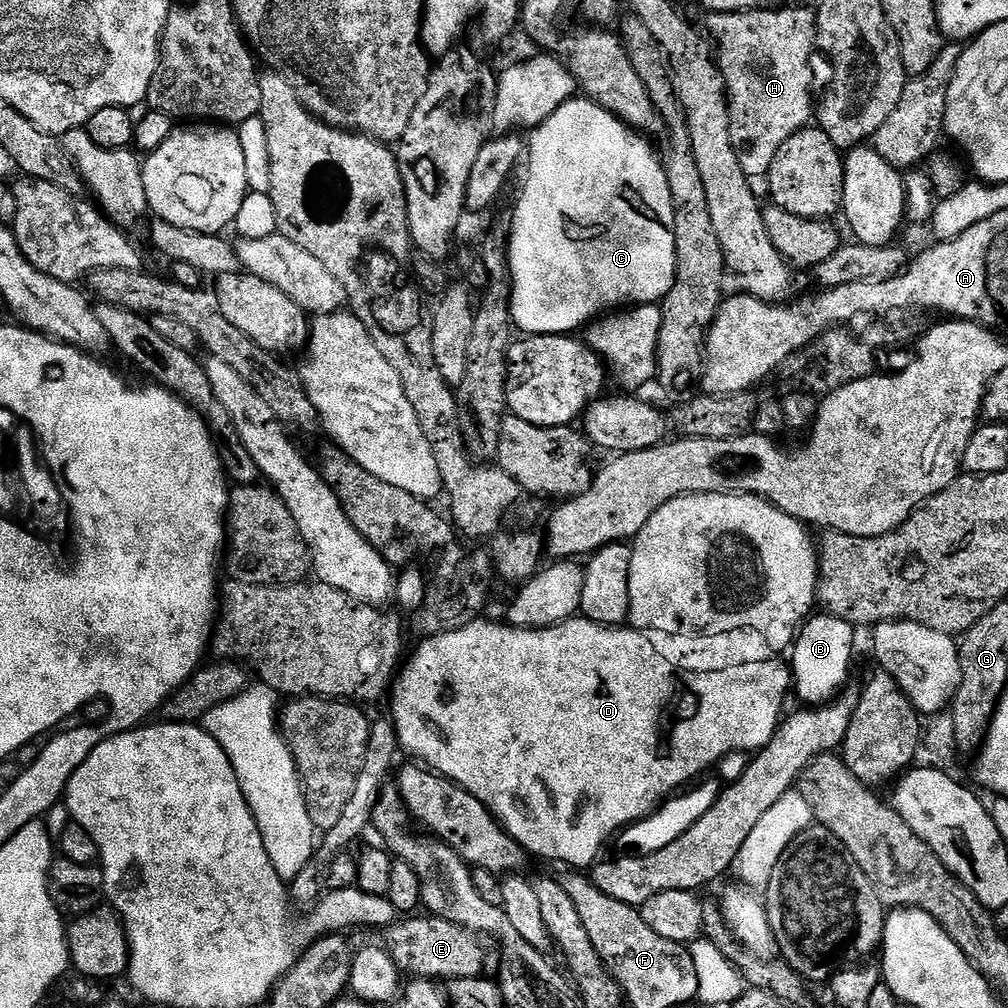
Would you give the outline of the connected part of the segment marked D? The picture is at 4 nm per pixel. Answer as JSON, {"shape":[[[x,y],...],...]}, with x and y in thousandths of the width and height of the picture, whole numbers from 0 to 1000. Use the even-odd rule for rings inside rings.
{"shape":[[[477,613],[470,616],[468,619],[463,619],[457,623],[452,623],[448,627],[436,627],[433,631],[425,631],[413,643],[413,648],[405,655],[405,660],[396,664],[395,670],[391,675],[391,682],[388,684],[387,691],[389,690],[389,707],[387,713],[390,720],[393,722],[393,733],[397,735],[397,741],[403,747],[409,749],[410,755],[416,756],[418,759],[424,760],[428,765],[435,770],[441,770],[444,774],[448,774],[455,780],[461,782],[466,788],[470,788],[470,792],[474,792],[479,798],[488,805],[489,810],[496,814],[497,821],[510,830],[521,845],[529,850],[537,849],[540,853],[553,853],[556,857],[568,857],[568,862],[579,863],[584,859],[592,856],[591,848],[595,845],[595,840],[605,834],[616,823],[624,818],[630,818],[632,815],[643,810],[658,795],[660,792],[666,791],[674,778],[679,778],[682,774],[689,772],[693,766],[701,764],[705,758],[713,756],[717,750],[722,750],[725,746],[742,746],[741,748],[749,747],[755,742],[759,742],[764,736],[764,732],[770,727],[770,722],[773,720],[776,713],[776,707],[779,705],[778,693],[784,690],[784,684],[787,682],[787,671],[781,658],[773,659],[773,654],[757,655],[756,657],[740,657],[736,661],[724,661],[720,665],[712,665],[711,667],[676,667],[669,662],[665,657],[661,657],[661,653],[657,653],[657,649],[653,649],[650,638],[638,626],[632,625],[626,621],[604,621],[601,619],[590,619],[587,615],[578,613],[568,613],[566,615],[559,615],[557,619],[551,619],[545,623],[510,623],[503,617],[497,619],[487,619],[483,613]]]}

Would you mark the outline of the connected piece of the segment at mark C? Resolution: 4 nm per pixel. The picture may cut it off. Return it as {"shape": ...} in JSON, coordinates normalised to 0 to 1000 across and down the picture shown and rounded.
{"shape":[[[582,97],[563,99],[542,121],[527,128],[522,143],[522,167],[524,176],[512,202],[512,211],[506,217],[504,231],[504,267],[508,269],[508,319],[517,330],[526,333],[559,333],[578,326],[584,319],[604,308],[615,308],[620,304],[651,302],[669,284],[671,275],[671,249],[669,248],[669,204],[665,196],[665,185],[661,181],[656,156],[638,139],[632,128],[624,127],[609,113],[602,111]]]}

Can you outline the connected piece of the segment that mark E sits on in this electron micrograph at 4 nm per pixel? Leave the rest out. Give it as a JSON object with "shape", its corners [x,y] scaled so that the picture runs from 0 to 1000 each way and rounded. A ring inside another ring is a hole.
{"shape":[[[420,908],[394,912],[392,917],[380,922],[380,939],[398,965],[409,970],[436,970],[440,974],[468,968],[479,969],[482,963],[480,940],[476,938],[477,930],[471,925],[465,925],[463,921],[455,921],[437,909]]]}

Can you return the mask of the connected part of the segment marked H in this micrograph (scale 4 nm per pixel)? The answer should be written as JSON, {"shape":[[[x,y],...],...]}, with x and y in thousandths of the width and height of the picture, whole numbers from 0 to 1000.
{"shape":[[[755,6],[747,8],[745,12],[708,12],[701,19],[701,35],[708,41],[708,59],[718,79],[718,90],[722,97],[724,137],[728,141],[732,161],[736,161],[736,169],[744,177],[761,176],[768,161],[768,153],[776,149],[776,141],[803,126],[808,119],[806,52],[811,51],[810,13],[805,7]]]}

